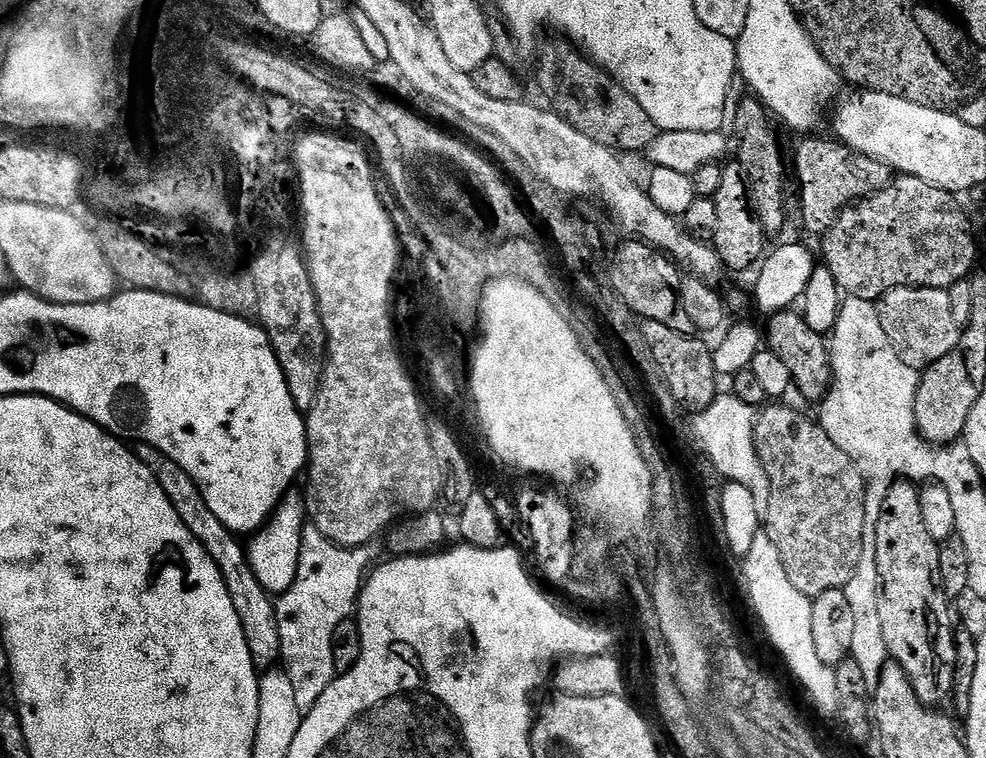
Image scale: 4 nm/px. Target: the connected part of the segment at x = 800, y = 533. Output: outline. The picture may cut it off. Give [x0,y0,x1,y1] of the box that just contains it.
[752,402,870,598]

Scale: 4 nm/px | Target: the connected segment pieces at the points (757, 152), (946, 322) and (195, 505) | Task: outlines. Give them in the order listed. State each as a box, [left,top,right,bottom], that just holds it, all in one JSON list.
[[734,98,784,233],[878,288,960,370],[134,443,282,670]]

